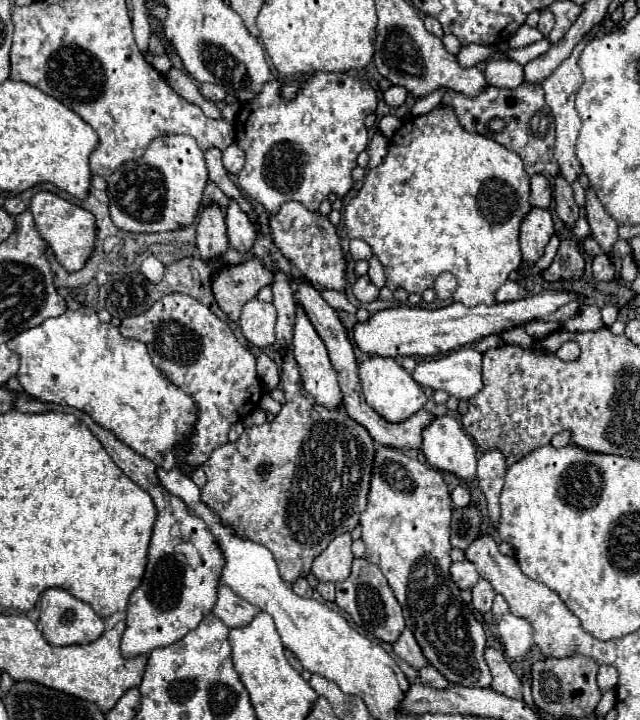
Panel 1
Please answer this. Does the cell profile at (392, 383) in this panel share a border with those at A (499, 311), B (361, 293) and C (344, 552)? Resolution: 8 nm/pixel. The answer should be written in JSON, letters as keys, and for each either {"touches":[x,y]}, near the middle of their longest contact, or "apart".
{"A":{"touches":[384,356]},"B":"apart","C":"apart"}

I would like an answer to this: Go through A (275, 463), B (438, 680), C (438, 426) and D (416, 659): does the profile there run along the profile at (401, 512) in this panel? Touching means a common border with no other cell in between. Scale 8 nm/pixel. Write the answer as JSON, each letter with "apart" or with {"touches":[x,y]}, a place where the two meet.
{"A":{"touches":[369,484]},"B":{"touches":[440,673]},"C":{"touches":[435,468]},"D":{"touches":[418,644]}}

